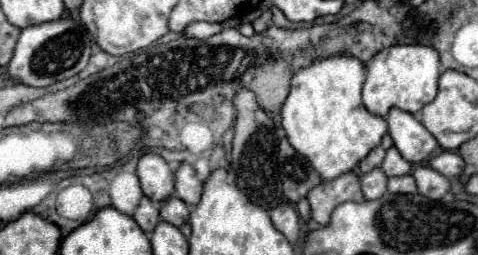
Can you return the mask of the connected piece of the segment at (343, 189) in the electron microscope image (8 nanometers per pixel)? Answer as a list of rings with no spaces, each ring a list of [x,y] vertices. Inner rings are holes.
[[[344,173],[334,181],[320,183],[318,187],[308,193],[308,201],[312,207],[312,219],[320,223],[322,227],[328,225],[332,211],[346,201],[364,201],[364,195],[360,191],[358,175]]]

